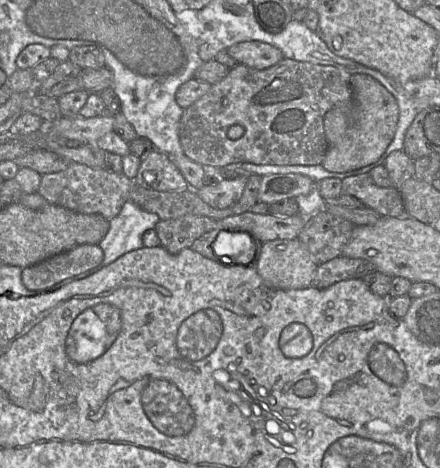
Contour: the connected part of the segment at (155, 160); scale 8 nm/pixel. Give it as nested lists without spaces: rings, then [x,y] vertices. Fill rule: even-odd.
[[[153,149],[140,159],[139,170],[133,180],[134,184],[156,191],[185,191],[190,188],[167,154]]]

